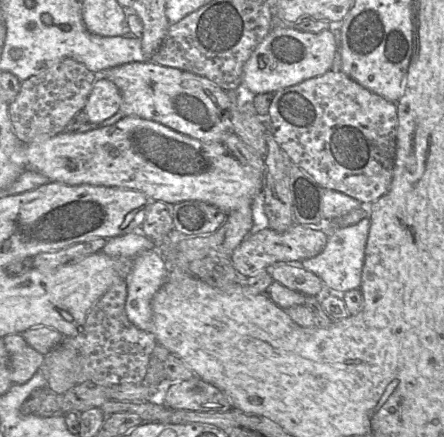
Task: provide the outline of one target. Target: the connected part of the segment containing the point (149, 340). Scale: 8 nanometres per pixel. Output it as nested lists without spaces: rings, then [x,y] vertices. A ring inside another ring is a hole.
[[[121,278],[92,306],[79,333],[72,337],[72,344],[82,356],[77,384],[115,386],[143,382],[157,342],[151,332],[140,330],[129,321],[125,312],[126,298],[127,284]]]

